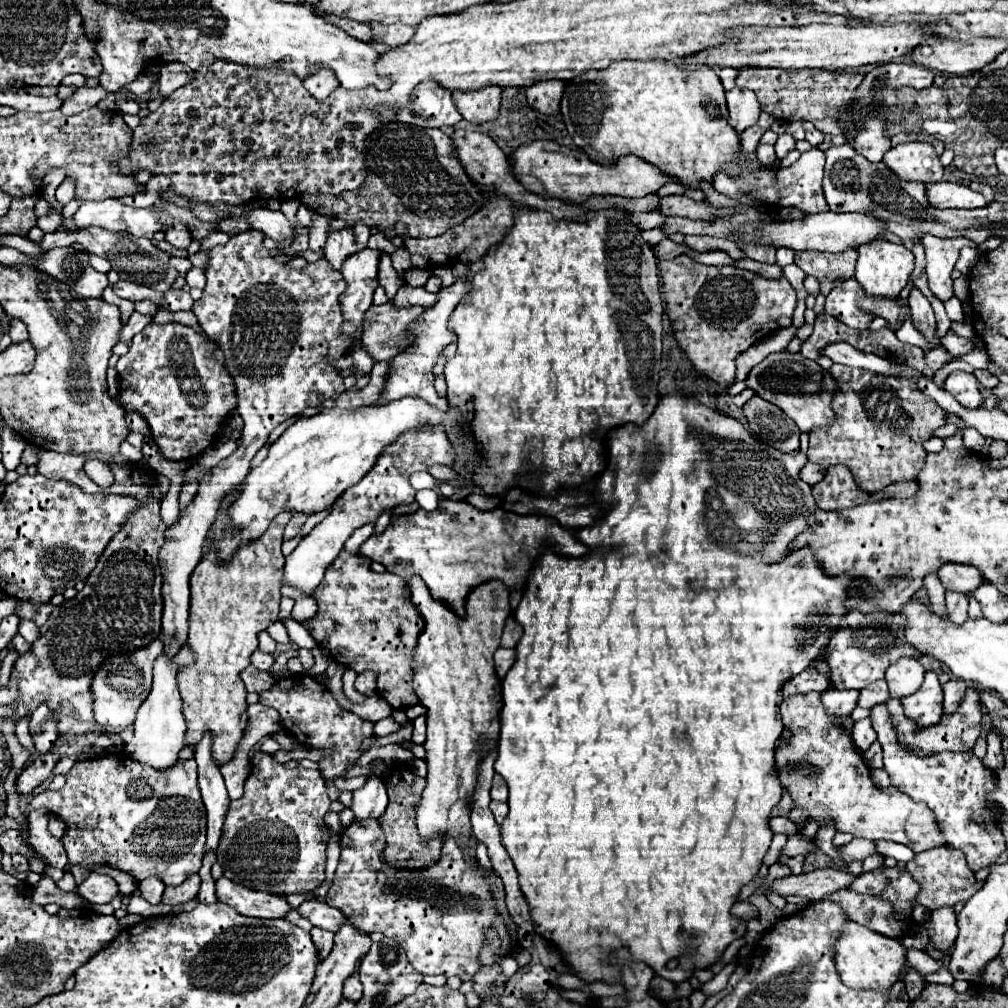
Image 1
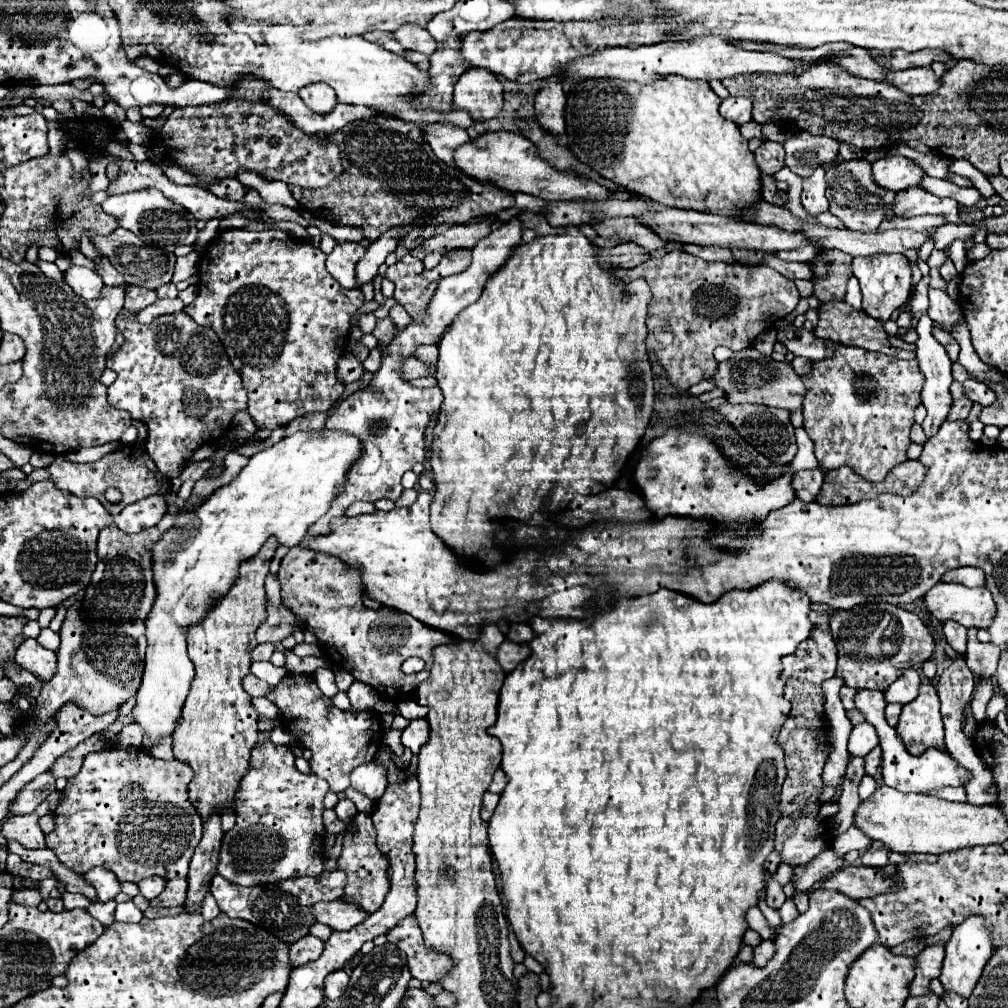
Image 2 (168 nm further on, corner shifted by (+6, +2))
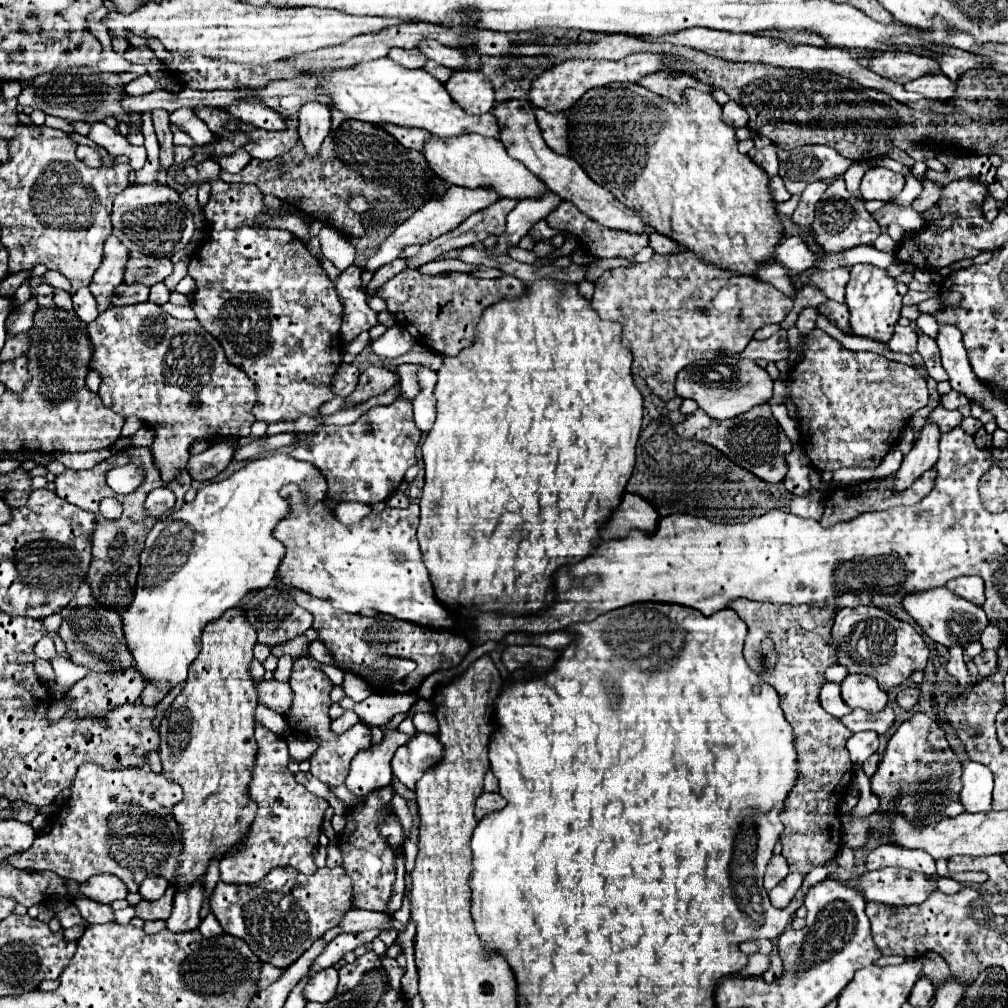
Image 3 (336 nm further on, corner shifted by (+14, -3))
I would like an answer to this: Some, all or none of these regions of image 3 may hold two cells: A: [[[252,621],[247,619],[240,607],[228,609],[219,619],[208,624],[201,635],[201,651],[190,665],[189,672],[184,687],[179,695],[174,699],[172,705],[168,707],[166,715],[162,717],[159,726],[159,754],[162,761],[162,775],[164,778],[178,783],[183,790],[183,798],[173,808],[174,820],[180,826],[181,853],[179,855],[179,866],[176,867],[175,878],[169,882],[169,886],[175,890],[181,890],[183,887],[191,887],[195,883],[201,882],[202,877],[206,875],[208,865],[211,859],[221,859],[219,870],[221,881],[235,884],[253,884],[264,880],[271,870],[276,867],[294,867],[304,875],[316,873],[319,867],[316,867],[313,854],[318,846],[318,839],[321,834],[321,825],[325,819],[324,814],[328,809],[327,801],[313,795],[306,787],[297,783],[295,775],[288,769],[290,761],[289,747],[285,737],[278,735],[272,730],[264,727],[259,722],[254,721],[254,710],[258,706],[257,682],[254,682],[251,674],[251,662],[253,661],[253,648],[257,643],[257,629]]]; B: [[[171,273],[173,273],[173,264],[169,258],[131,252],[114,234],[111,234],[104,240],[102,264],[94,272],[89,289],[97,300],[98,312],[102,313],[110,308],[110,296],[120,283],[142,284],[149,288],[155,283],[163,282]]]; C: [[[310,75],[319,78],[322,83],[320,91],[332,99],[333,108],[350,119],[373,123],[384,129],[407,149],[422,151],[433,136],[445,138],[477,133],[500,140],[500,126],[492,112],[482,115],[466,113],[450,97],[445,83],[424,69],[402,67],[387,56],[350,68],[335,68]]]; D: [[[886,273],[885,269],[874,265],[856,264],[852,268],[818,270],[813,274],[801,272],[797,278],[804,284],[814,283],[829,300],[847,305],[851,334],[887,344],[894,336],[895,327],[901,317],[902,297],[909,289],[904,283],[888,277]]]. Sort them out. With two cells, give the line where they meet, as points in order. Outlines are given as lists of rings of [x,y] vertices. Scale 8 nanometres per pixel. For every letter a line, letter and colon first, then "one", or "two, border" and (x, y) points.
A: two, border (255, 722), (256, 756), (248, 794), (257, 806), (256, 814), (247, 837), (221, 860)
B: two, border (130, 251), (124, 267), (124, 281)
C: two, border (377, 125), (379, 123), (392, 122), (402, 126), (418, 127), (427, 130), (433, 135)
D: two, border (849, 268), (848, 280), (844, 287), (845, 303)

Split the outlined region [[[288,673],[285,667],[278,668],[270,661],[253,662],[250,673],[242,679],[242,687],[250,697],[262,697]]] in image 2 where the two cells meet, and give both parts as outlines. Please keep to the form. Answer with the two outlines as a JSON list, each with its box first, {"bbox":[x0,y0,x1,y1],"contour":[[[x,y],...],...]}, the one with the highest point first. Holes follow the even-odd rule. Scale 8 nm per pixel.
[{"bbox":[250,661,289,687],"contour":[[[258,661],[253,662],[250,673],[257,676],[257,678],[265,680],[267,684],[274,687],[277,686],[289,672],[285,667],[278,668],[278,666],[275,666],[270,661]]]},{"bbox":[242,673,273,697],"contour":[[[248,673],[242,679],[242,687],[250,697],[262,697],[272,690],[273,686],[266,683],[265,680],[257,678],[254,674]]]}]

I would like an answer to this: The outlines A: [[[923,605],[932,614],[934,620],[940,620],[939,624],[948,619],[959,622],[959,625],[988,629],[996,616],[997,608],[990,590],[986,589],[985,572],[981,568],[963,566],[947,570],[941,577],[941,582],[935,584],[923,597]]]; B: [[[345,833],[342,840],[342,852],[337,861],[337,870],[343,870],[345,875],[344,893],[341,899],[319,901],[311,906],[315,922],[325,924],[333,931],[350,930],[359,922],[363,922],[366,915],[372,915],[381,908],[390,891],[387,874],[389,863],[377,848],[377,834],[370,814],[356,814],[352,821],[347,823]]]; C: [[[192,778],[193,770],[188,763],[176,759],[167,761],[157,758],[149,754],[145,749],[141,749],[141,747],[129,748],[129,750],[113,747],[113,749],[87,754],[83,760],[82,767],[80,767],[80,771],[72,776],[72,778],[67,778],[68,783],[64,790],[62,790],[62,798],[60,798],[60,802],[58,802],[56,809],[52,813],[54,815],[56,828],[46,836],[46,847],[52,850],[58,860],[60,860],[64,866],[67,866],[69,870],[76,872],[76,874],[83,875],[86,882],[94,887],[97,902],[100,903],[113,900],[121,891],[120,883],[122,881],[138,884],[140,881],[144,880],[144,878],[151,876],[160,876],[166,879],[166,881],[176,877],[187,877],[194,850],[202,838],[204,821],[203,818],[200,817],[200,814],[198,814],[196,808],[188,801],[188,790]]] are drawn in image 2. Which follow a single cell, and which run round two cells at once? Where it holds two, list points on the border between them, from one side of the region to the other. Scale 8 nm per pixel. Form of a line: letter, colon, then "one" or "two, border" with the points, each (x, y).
A: two, border (941, 581), (962, 583), (967, 587), (985, 585)
B: two, border (340, 899), (353, 903), (367, 914)
C: two, border (83, 875), (92, 867), (105, 867), (111, 871), (119, 883)

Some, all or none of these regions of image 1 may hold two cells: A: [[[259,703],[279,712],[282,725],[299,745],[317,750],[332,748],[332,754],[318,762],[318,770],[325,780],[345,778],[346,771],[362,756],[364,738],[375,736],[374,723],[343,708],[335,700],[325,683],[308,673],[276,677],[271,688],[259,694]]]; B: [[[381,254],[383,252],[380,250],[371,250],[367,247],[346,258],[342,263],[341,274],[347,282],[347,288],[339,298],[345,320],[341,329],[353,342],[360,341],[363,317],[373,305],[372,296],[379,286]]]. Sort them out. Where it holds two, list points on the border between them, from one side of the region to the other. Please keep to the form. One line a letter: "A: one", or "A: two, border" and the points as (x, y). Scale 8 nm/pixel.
A: one
B: one

